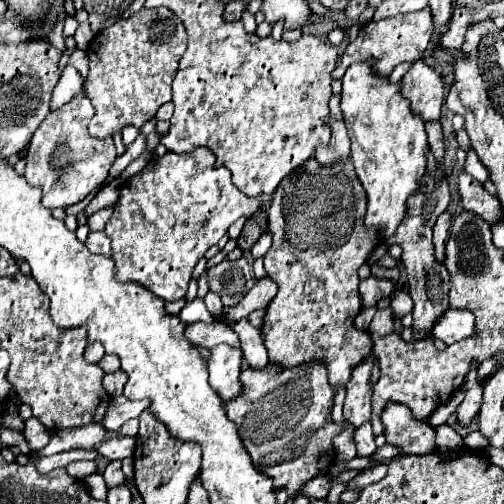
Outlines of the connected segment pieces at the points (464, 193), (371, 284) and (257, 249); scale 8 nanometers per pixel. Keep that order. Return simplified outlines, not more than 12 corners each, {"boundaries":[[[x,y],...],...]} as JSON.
{"boundaries":[[[459,176],[463,208],[489,224],[503,220],[497,196],[479,180]],[[361,280],[361,304],[375,306],[397,290],[393,280]],[[263,233],[252,247],[253,259],[261,258],[269,250],[272,237]]]}

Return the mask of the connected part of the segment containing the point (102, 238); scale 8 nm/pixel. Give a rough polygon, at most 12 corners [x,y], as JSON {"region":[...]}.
{"region":[[91,232],[85,244],[93,254],[112,256],[105,232]]}

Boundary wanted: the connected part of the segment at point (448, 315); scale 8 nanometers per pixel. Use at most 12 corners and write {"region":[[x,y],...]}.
{"region":[[449,308],[431,332],[445,344],[475,332],[469,310]]}

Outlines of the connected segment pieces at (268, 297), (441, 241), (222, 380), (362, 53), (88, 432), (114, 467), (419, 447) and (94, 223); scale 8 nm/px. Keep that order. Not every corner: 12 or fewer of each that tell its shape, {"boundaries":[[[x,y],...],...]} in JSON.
{"boundaries":[[[261,278],[231,308],[223,308],[223,324],[247,318],[253,310],[267,308],[279,286]],[[451,214],[437,218],[433,242],[439,262],[445,258],[445,238],[451,226]],[[213,346],[209,384],[223,398],[241,390],[241,350]],[[431,8],[361,26],[333,78],[351,62],[375,60],[377,74],[423,56]],[[101,424],[59,430],[43,456],[95,448],[105,436]],[[121,460],[109,462],[103,472],[109,488],[127,484]],[[387,406],[387,442],[405,454],[437,450],[435,430],[405,406]],[[113,206],[95,212],[89,218],[91,230],[103,230],[113,214]]]}

